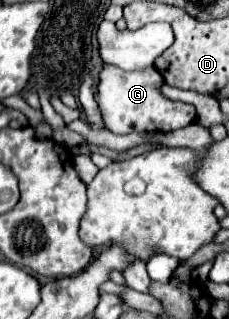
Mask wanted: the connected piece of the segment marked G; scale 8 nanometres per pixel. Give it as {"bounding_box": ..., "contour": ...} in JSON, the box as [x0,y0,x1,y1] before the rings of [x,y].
{"bounding_box":[97,65,195,135],"contour":[[[103,65],[97,83],[97,103],[103,113],[103,123],[109,131],[127,135],[127,133],[153,133],[153,131],[175,131],[187,127],[195,121],[195,107],[169,101],[161,93],[161,75],[153,67],[137,69],[137,71],[123,71],[113,65]]]}

